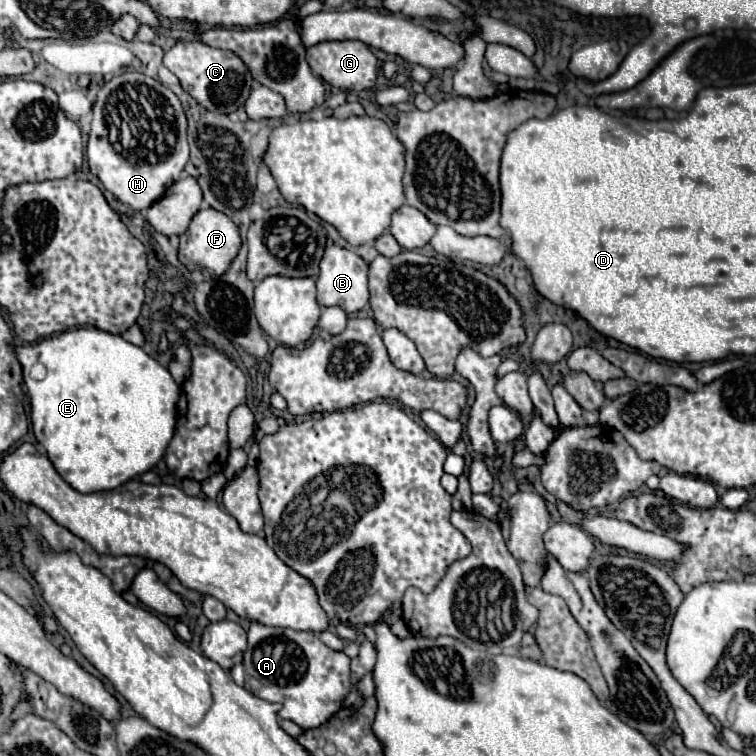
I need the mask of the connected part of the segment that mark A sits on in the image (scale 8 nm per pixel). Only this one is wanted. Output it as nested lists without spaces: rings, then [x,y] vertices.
[[[251,622],[247,642],[243,662],[231,668],[231,676],[257,698],[283,704],[281,718],[293,720],[303,730],[309,730],[327,722],[343,706],[351,690],[349,658],[325,646],[317,634]]]

